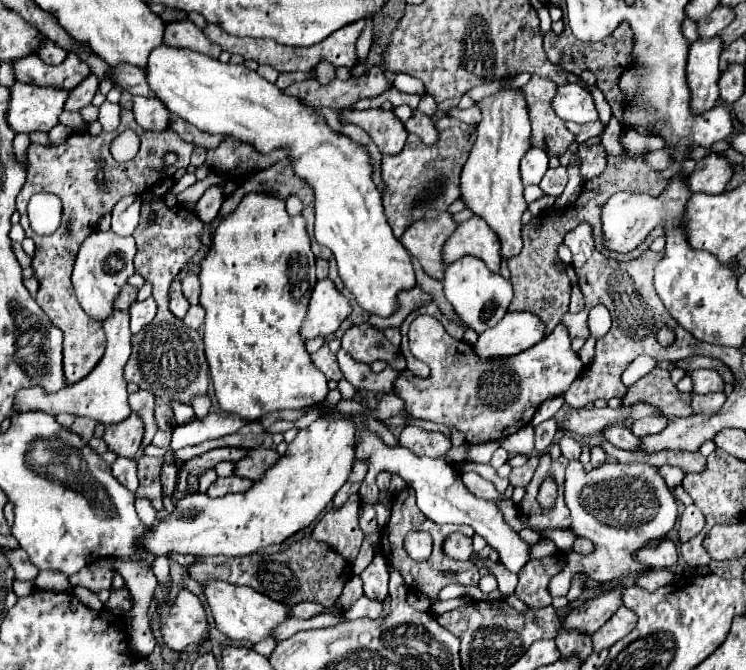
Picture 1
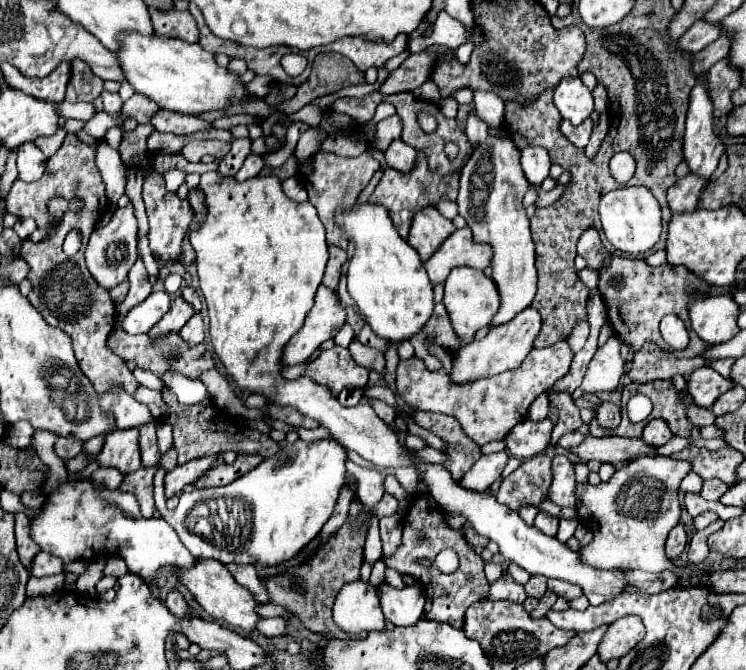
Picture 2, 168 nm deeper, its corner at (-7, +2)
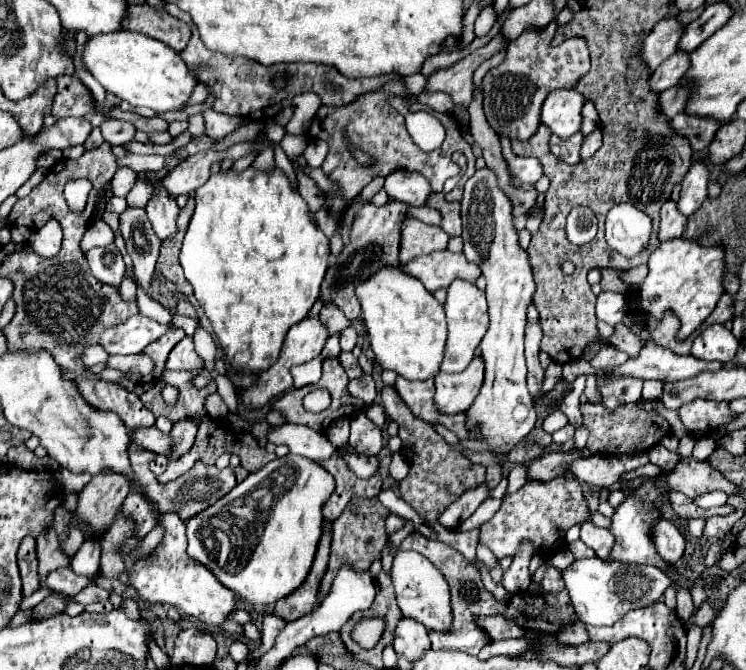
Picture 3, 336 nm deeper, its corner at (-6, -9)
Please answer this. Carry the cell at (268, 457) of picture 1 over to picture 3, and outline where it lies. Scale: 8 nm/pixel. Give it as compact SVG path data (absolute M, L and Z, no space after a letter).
M136 445L130 447L130 463L134 469L134 479L138 479L138 485L146 491L146 495L150 495L158 503L160 511L176 513L182 521L196 517L198 511L208 509L212 503L222 499L234 485L238 485L240 481L244 481L248 477L248 471L244 467L226 467L226 469L218 471L218 467L214 467L214 465L196 463L196 467L192 469L190 475L182 475L182 477L170 481L168 485L162 485L156 481L155 475L152 475L152 471L149 469L149 464L155 456L155 453L144 451Z

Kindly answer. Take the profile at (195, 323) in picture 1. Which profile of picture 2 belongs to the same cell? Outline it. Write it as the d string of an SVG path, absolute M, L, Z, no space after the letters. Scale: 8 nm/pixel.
M199 312L191 316L191 320L181 328L181 338L187 340L189 346L203 342L203 318Z

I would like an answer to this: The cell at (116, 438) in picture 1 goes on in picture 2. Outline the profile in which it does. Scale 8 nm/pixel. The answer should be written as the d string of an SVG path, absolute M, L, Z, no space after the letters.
M139 428L113 430L105 436L105 446L99 452L101 466L113 466L123 474L135 472L141 466L141 448L137 442Z

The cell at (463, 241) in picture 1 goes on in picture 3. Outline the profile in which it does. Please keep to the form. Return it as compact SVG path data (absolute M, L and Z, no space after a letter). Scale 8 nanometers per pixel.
M448 249L430 255L420 255L402 265L400 269L420 279L430 293L434 293L440 287L446 289L454 279L476 283L476 279L482 275L480 269L474 263L470 263L462 253L450 253Z

